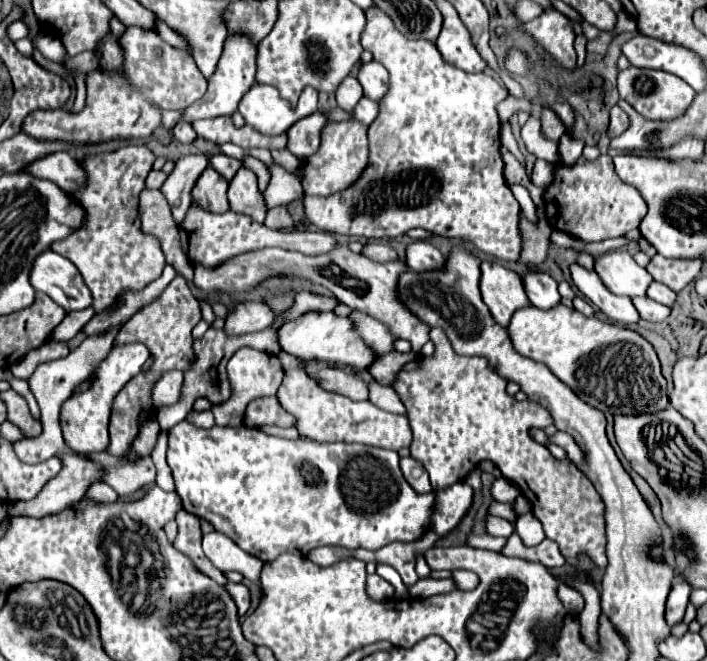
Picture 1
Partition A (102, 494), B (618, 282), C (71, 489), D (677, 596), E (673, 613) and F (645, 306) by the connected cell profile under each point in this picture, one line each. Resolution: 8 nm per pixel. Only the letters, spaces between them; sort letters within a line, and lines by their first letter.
A
B
C
D E
F

